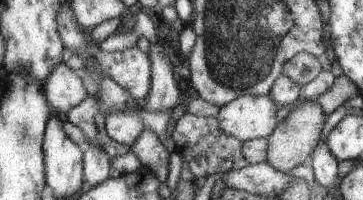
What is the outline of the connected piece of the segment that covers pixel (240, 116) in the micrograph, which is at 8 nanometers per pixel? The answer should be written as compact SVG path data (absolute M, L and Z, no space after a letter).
M270 94L240 96L227 103L226 106L221 106L217 118L224 133L237 137L241 142L245 142L256 138L267 138L279 124L278 119L276 119L276 112L279 109L280 107L277 106L277 103L274 103Z

